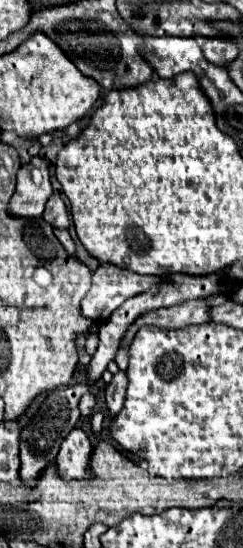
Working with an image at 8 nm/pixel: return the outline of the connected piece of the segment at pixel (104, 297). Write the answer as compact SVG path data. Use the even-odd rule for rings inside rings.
M100 264L92 272L92 286L82 298L82 312L96 324L104 324L110 314L128 298L142 294L150 286L164 286L168 276L140 276L114 264Z

